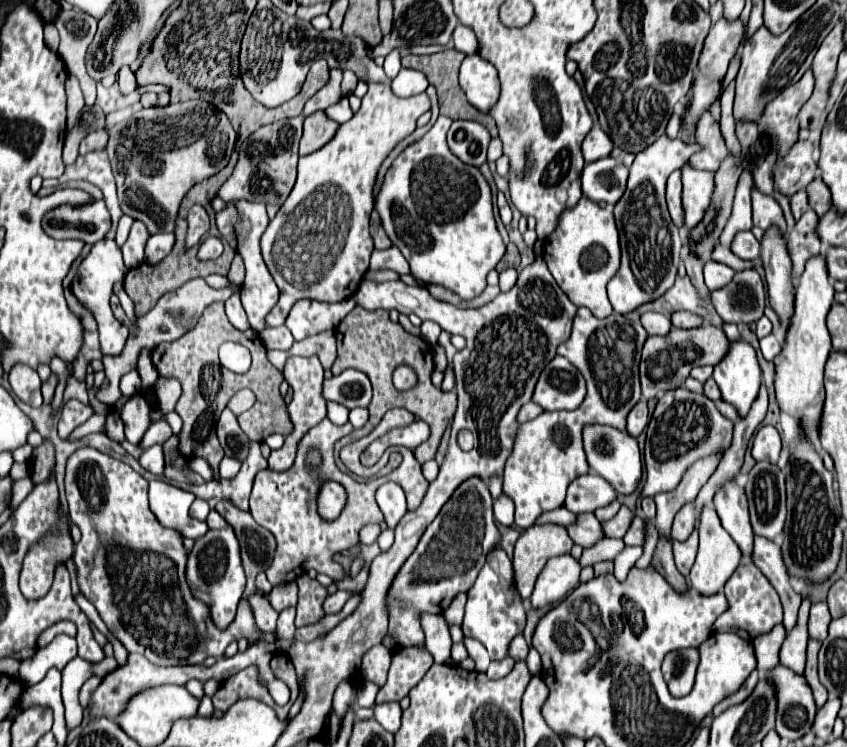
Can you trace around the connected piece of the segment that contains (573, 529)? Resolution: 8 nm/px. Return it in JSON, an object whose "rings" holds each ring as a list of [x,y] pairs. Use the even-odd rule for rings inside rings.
{"rings":[[[579,513],[577,521],[567,525],[567,533],[581,547],[591,547],[595,541],[603,539],[601,525],[593,513]]]}

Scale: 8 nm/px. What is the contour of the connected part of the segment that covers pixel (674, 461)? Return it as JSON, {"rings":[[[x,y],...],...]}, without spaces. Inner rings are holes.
{"rings":[[[677,387],[667,391],[653,411],[653,417],[647,425],[647,441],[645,441],[645,465],[647,465],[647,483],[641,491],[641,497],[653,497],[663,491],[675,489],[679,485],[685,469],[693,465],[697,459],[715,453],[717,449],[729,449],[733,435],[733,423],[725,419],[715,403],[705,395],[697,395],[687,391],[685,387]]]}

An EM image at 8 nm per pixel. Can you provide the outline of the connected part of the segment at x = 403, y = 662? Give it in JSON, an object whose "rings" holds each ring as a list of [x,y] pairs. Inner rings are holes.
{"rings":[[[423,645],[397,647],[391,657],[391,669],[387,685],[381,687],[377,703],[401,701],[429,671],[433,665],[433,655]]]}

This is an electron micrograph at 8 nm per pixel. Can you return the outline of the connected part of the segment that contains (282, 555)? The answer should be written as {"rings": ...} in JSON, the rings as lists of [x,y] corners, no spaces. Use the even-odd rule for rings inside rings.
{"rings":[[[325,419],[323,423],[315,425],[313,429],[309,429],[303,435],[303,439],[297,445],[297,459],[287,471],[277,473],[271,469],[263,469],[257,473],[253,493],[251,493],[251,515],[261,527],[271,531],[277,539],[275,557],[265,571],[271,585],[289,583],[289,581],[297,579],[301,573],[307,573],[309,569],[315,569],[317,573],[325,573],[333,581],[341,581],[343,569],[337,563],[333,563],[333,555],[357,545],[359,543],[359,529],[363,525],[383,521],[383,513],[379,511],[379,507],[375,503],[375,491],[385,481],[395,481],[403,487],[403,491],[407,495],[407,509],[409,511],[413,511],[421,505],[429,481],[423,477],[421,465],[417,463],[417,459],[413,457],[413,453],[407,447],[399,447],[399,451],[403,455],[403,463],[387,477],[379,477],[379,479],[373,479],[367,483],[357,483],[349,475],[341,473],[333,461],[333,443],[349,433],[351,433],[351,423],[345,423],[339,427],[339,425],[333,425],[329,419]],[[309,447],[319,447],[319,451],[323,455],[321,477],[341,483],[347,491],[347,503],[335,521],[323,521],[317,513],[319,477],[313,475],[305,465],[305,455],[307,455]]]}

